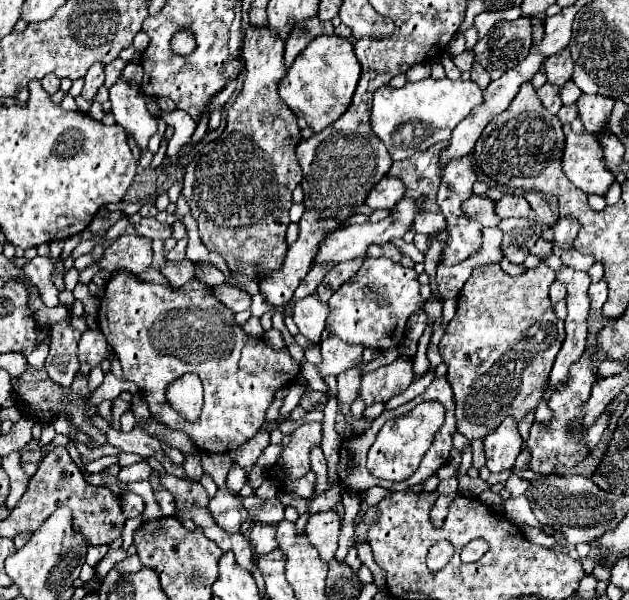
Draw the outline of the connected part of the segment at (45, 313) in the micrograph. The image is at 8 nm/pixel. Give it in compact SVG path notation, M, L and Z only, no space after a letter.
M35 297L29 299L29 307L31 307L31 311L33 311L33 315L35 315L35 319L37 319L37 323L39 323L41 327L53 325L53 323L61 321L61 319L67 315L65 307L49 309L49 307L45 307L45 305L41 303L41 299L35 299Z

